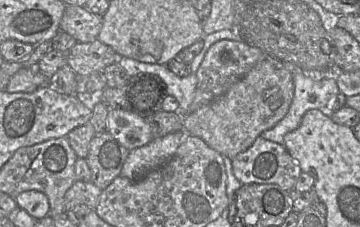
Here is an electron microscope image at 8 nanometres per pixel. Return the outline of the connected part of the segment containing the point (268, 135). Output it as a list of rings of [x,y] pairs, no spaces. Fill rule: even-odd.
[[[290,63],[282,64],[293,76],[293,99],[285,117],[260,135],[266,140],[281,145],[283,145],[284,136],[298,128],[308,110],[319,109],[331,117],[333,102],[340,93],[335,79],[310,78],[308,72],[302,72],[297,66]]]

